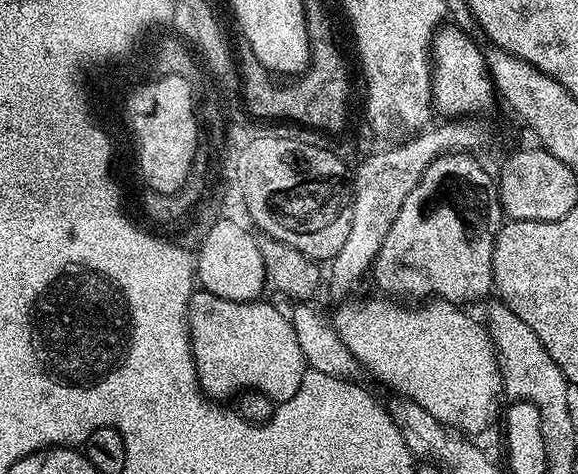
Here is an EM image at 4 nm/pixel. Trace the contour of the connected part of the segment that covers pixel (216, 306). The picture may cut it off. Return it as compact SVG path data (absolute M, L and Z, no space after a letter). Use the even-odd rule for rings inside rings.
M196 291L190 296L186 326L190 332L198 385L207 398L222 403L225 397L253 391L281 403L300 391L302 377L308 368L306 356L300 351L300 339L296 339L289 316L269 305L266 299L229 301Z

